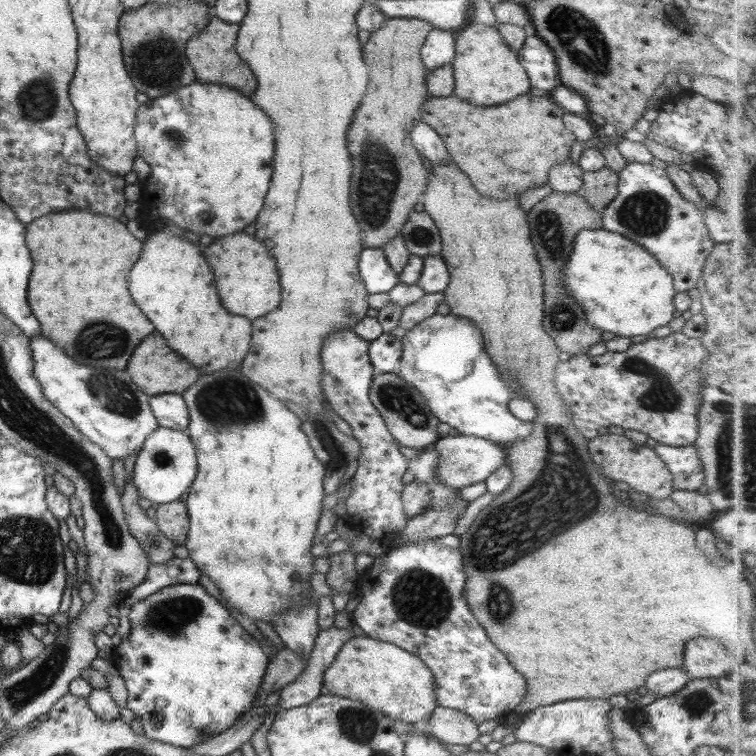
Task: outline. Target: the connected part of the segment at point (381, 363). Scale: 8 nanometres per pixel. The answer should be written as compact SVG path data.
M381 333L368 343L369 362L377 373L393 373L399 362L401 352L400 338L388 333Z

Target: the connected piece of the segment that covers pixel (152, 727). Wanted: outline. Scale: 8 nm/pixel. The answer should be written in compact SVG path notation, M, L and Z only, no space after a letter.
M199 583L175 584L160 588L157 592L153 592L143 600L132 604L127 618L130 625L129 633L125 638L121 638L120 643L111 650L109 656L110 661L120 670L120 676L127 689L126 707L133 712L134 718L141 722L145 738L188 750L208 740L211 736L229 730L233 722L238 720L238 716L251 708L255 693L259 691L259 685L263 681L263 674L265 674L269 657L263 653L263 647L257 643L257 640L241 628L235 618L229 614L226 606L207 594Z

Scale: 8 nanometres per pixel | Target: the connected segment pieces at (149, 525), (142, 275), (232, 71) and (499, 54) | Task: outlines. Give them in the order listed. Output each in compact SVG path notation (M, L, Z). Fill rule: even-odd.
M131 479L125 480L120 501L129 533L136 542L139 542L150 564L157 566L174 557L173 549L176 544L165 538L156 526L156 522L145 515L137 503L139 497L139 492L135 490Z
M163 229L146 236L141 246L139 260L133 264L131 274L127 276L127 288L135 306L147 316L149 322L153 322L167 346L195 366L201 376L217 370L238 370L250 347L251 322L243 316L231 316L221 308L213 284L214 277L201 252L187 239L163 232Z
M213 16L197 36L191 36L184 47L184 55L189 62L196 82L203 84L223 84L229 88L235 88L243 95L251 95L255 90L255 76L249 70L247 64L241 60L236 52L236 38L239 24L227 24L223 20Z
M473 19L459 30L454 42L452 73L453 96L475 106L498 105L529 92L529 80L519 65L516 51L503 44L496 27L479 24Z

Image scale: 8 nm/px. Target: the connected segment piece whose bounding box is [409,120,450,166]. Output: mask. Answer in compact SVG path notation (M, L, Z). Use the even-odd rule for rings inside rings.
M422 120L415 122L415 126L410 128L409 136L414 149L431 166L439 166L439 164L449 162L450 156L444 147L443 141L439 138L437 132Z

